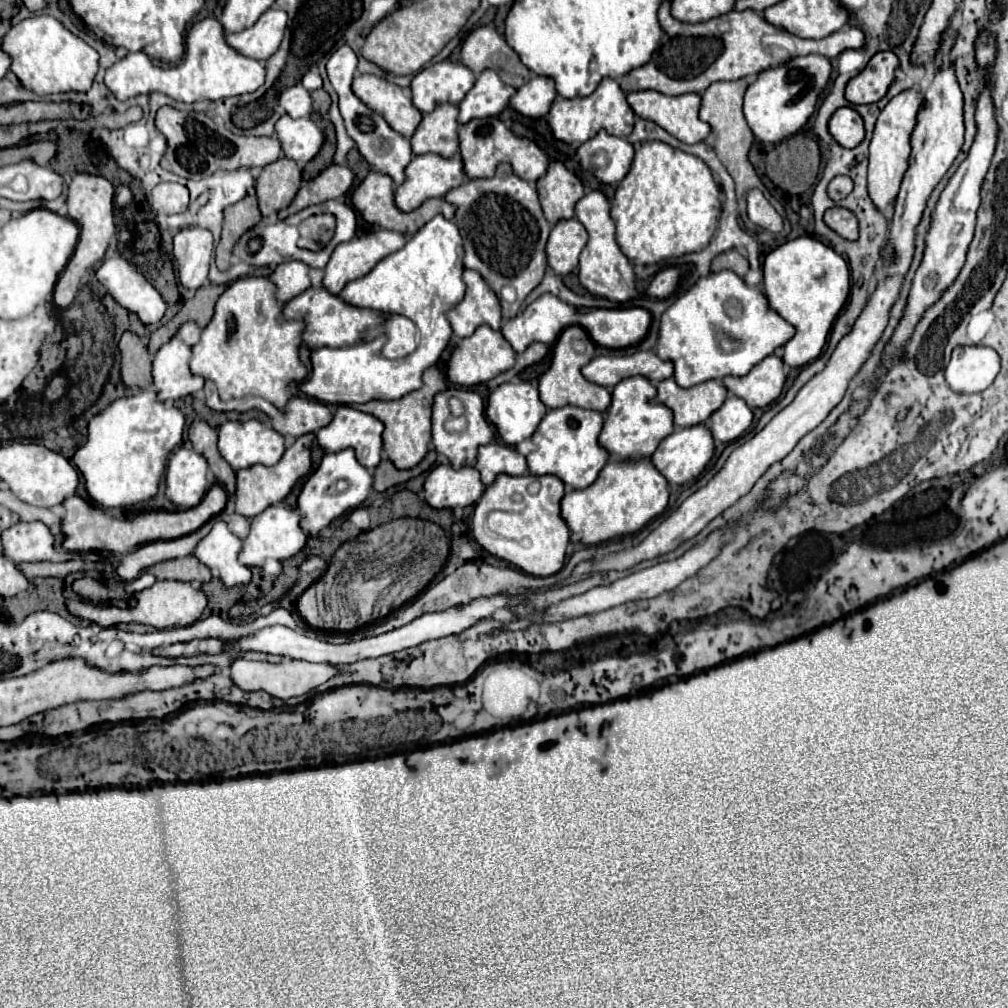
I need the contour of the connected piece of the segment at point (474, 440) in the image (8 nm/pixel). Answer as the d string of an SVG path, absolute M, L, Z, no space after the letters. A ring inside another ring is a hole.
M447 388L445 392L439 392L435 396L433 400L433 444L435 444L437 454L443 454L453 468L473 466L477 460L477 448L483 444L489 444L491 440L493 440L493 428L485 418L485 406L477 392ZM451 398L457 398L459 402L449 402Z

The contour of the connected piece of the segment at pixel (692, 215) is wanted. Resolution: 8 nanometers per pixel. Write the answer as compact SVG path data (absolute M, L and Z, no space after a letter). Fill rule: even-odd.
M643 142L629 174L619 182L611 216L617 222L617 244L631 264L655 264L671 256L701 252L717 228L719 186L709 166L665 142Z

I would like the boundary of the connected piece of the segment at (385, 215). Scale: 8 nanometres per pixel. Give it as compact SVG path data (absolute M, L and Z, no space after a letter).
M369 172L367 178L355 188L355 192L351 194L351 202L353 206L361 212L361 216L365 218L365 222L369 224L375 224L383 230L393 230L393 232L399 232L403 236L413 236L421 226L425 226L425 222L429 222L429 218L433 218L433 214L445 214L445 218L453 220L455 216L455 206L445 202L443 198L431 198L427 200L423 206L419 206L417 210L413 212L401 212L395 202L393 202L393 180L385 174L379 174L379 172Z

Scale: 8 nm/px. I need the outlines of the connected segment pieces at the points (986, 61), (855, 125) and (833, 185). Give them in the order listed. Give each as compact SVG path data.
M985 32L977 40L977 62L979 66L991 66L995 62L995 42Z
M849 106L839 108L829 120L829 134L833 134L841 146L855 148L865 136L863 118Z
M835 176L827 186L827 194L835 202L843 200L851 190L853 190L853 180L849 176Z

